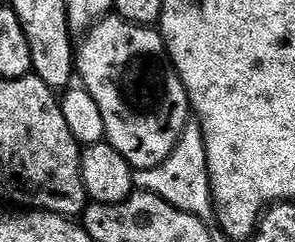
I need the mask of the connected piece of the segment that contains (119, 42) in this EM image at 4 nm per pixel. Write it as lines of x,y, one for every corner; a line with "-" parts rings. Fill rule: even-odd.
109,16
100,19
83,38
84,43
79,43
76,51
76,69
83,88
97,100
98,108
101,109
105,121
105,139
132,166
133,171
161,166
174,152
180,137
190,125
188,93
172,66
172,57
168,54
164,37
160,35
159,29
151,25
140,25
119,16

